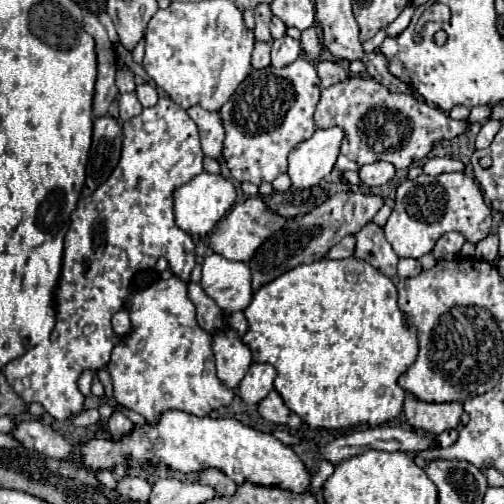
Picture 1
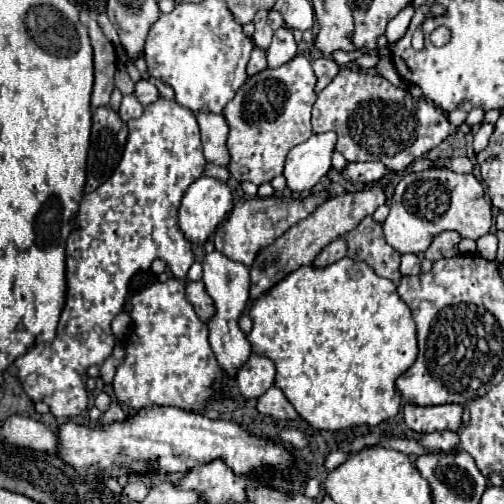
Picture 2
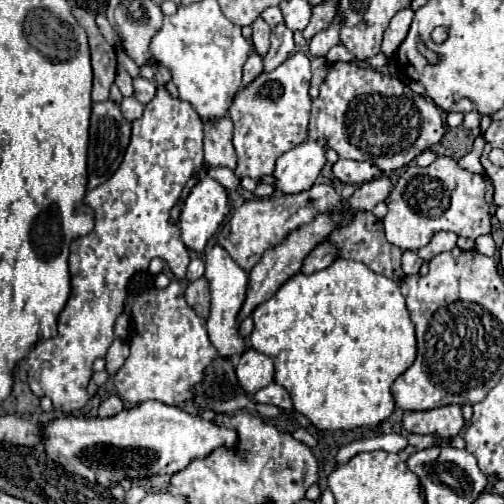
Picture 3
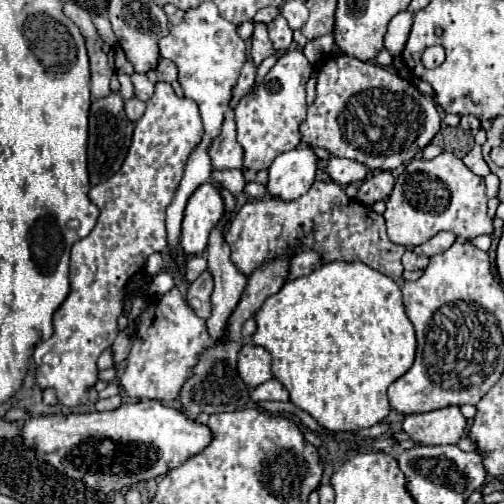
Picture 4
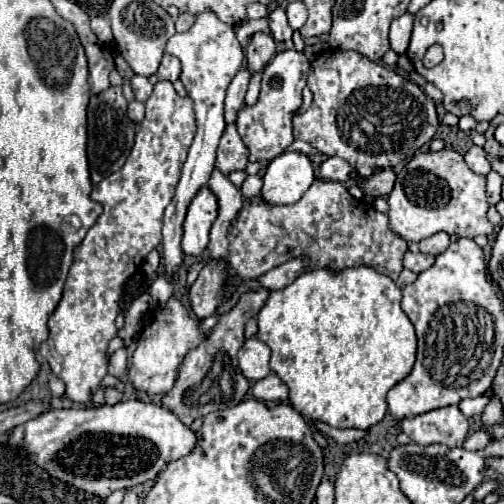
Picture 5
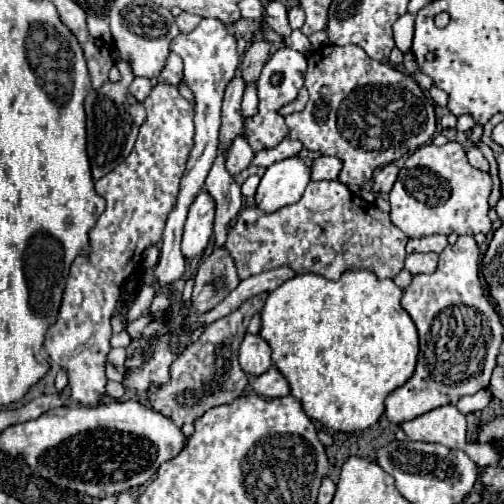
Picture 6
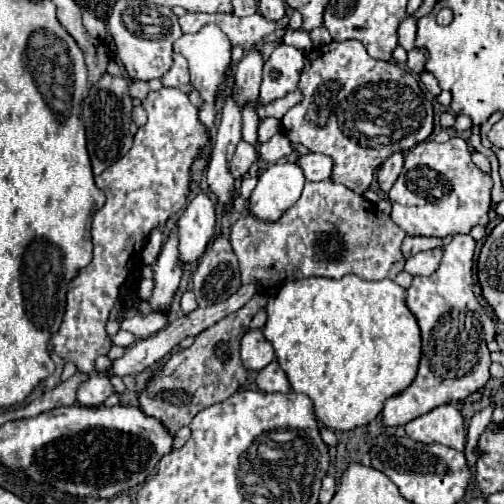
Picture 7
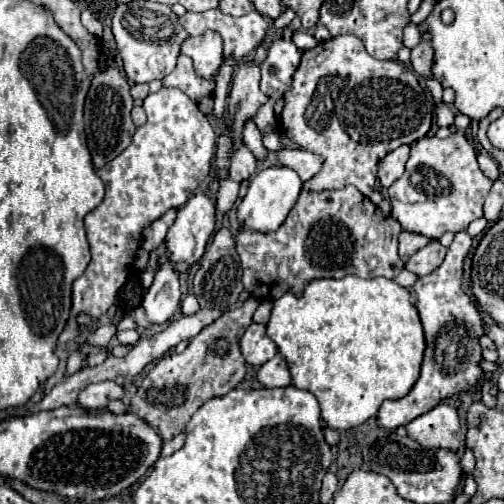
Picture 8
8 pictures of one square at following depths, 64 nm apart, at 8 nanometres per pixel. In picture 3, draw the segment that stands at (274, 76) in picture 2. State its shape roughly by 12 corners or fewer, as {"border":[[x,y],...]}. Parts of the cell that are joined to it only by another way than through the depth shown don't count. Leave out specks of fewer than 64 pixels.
{"border":[[294,52],[230,106],[236,174],[258,180],[308,136],[310,58]]}

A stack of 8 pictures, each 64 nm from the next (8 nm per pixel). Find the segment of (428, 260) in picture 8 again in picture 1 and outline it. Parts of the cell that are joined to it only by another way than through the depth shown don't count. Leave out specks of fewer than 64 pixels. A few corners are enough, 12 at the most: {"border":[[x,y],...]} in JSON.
{"border":[[400,258],[398,278],[420,274],[418,260]]}

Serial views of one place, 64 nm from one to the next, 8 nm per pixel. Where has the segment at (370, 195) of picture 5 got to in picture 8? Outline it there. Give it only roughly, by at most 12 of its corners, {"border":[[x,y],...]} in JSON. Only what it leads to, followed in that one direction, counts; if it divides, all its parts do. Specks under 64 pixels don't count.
{"border":[[410,146],[388,152],[378,178],[384,188],[404,174]]}

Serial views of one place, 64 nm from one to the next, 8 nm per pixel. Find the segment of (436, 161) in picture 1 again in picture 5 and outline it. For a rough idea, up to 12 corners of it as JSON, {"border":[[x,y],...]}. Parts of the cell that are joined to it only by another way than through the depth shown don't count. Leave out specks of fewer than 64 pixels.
{"border":[[472,146],[464,158],[466,164],[478,172],[488,174],[490,162],[486,152]]}

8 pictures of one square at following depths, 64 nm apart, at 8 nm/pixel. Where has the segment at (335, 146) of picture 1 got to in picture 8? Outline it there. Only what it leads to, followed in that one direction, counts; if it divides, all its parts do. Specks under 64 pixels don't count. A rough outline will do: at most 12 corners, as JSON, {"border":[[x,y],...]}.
{"border":[[270,166],[250,180],[238,222],[274,232],[302,190],[300,176]]}

